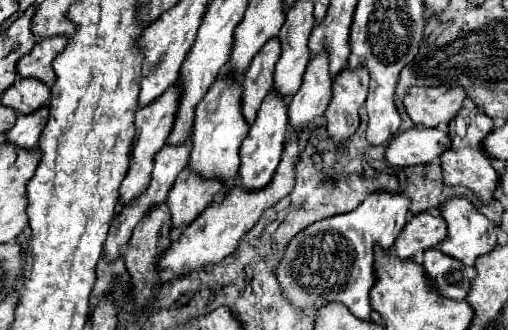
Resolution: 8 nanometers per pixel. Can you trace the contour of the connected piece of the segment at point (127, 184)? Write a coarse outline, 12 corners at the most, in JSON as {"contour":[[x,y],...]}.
{"contour":[[178,81],[136,111],[122,205],[146,191],[178,111]]}

